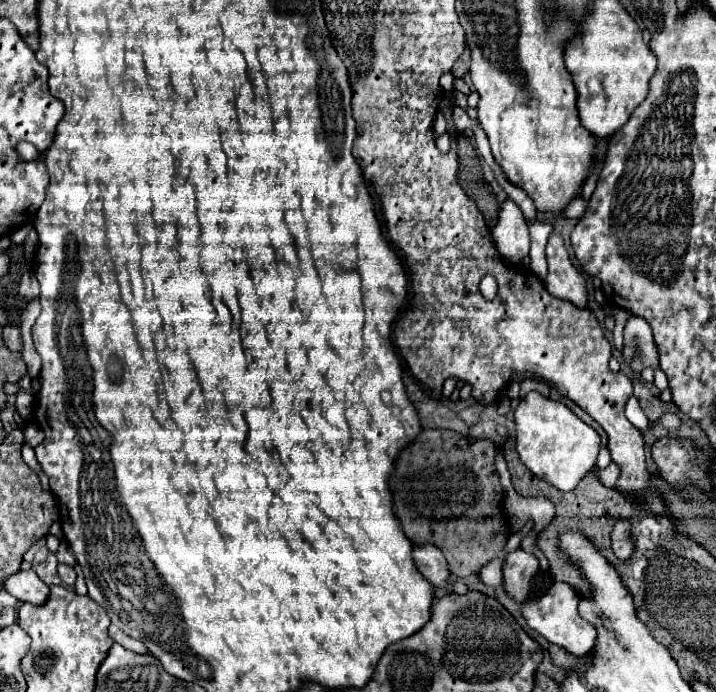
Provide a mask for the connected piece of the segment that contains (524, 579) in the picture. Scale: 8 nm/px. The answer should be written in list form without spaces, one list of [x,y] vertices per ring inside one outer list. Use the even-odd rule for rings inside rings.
[[[515,550],[507,554],[505,566],[503,566],[503,576],[505,576],[505,590],[509,596],[513,596],[519,602],[527,600],[531,580],[539,572],[539,560],[535,554],[525,552],[525,550]]]

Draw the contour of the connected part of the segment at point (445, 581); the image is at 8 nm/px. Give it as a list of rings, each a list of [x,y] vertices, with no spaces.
[[[431,544],[419,548],[415,546],[415,564],[419,568],[419,572],[423,572],[423,576],[427,576],[427,580],[437,586],[437,588],[447,588],[449,586],[449,576],[451,576],[451,570],[449,570],[449,564],[443,556],[443,552]]]

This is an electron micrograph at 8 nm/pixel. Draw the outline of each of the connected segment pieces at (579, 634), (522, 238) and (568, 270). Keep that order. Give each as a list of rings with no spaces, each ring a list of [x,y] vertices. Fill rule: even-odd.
[[[553,582],[543,596],[539,596],[537,600],[525,602],[521,612],[523,612],[525,620],[527,620],[527,624],[533,630],[537,630],[543,638],[547,638],[553,644],[561,644],[567,652],[571,652],[575,656],[585,656],[595,648],[597,630],[595,630],[593,624],[589,624],[587,620],[583,620],[577,614],[577,604],[579,604],[579,596],[569,584]]]
[[[511,198],[499,206],[499,222],[493,230],[493,240],[499,254],[511,262],[519,262],[529,254],[529,226],[521,208]]]
[[[551,234],[547,240],[547,264],[549,272],[545,278],[545,288],[577,308],[587,308],[587,286],[581,272],[573,266],[563,238],[559,234]]]

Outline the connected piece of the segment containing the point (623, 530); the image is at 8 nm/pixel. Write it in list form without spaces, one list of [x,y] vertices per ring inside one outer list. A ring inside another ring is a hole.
[[[619,522],[613,528],[613,552],[621,560],[627,560],[633,554],[633,540],[629,536],[629,524],[627,522]]]

